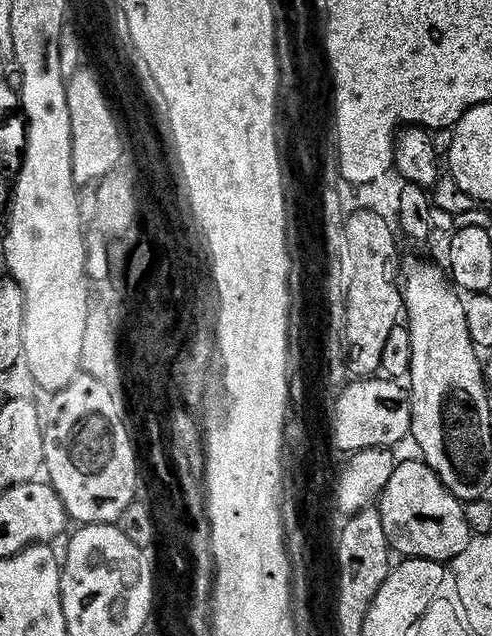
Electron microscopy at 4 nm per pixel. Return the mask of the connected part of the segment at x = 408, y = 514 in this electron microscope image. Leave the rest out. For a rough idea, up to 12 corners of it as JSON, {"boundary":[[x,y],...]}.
{"boundary":[[424,461],[398,462],[379,500],[405,559],[452,564],[466,508]]}

